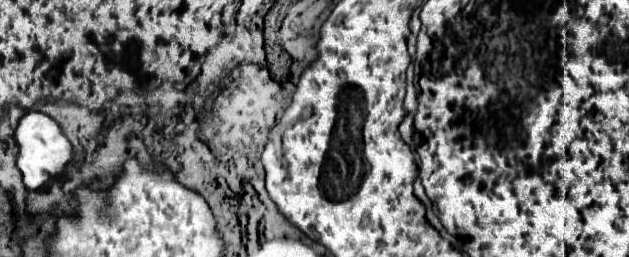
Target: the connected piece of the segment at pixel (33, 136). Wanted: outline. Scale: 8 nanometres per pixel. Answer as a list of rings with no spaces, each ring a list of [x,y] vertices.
[[[28,111],[18,127],[16,127],[16,143],[18,143],[18,169],[22,171],[24,175],[24,185],[30,189],[30,191],[40,191],[48,185],[48,181],[52,177],[62,177],[64,171],[66,171],[66,165],[72,161],[72,143],[68,141],[68,137],[62,133],[60,125],[40,113],[40,111]]]

